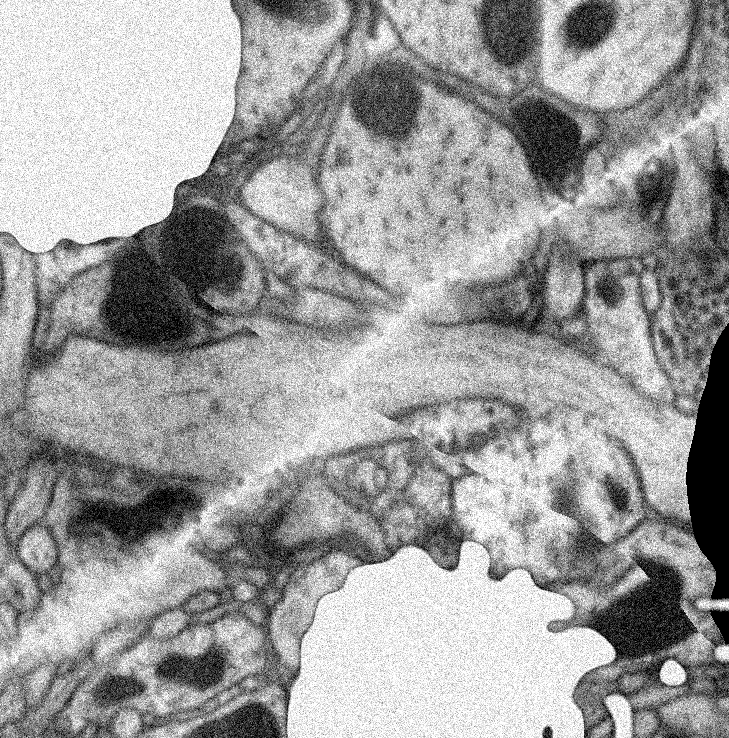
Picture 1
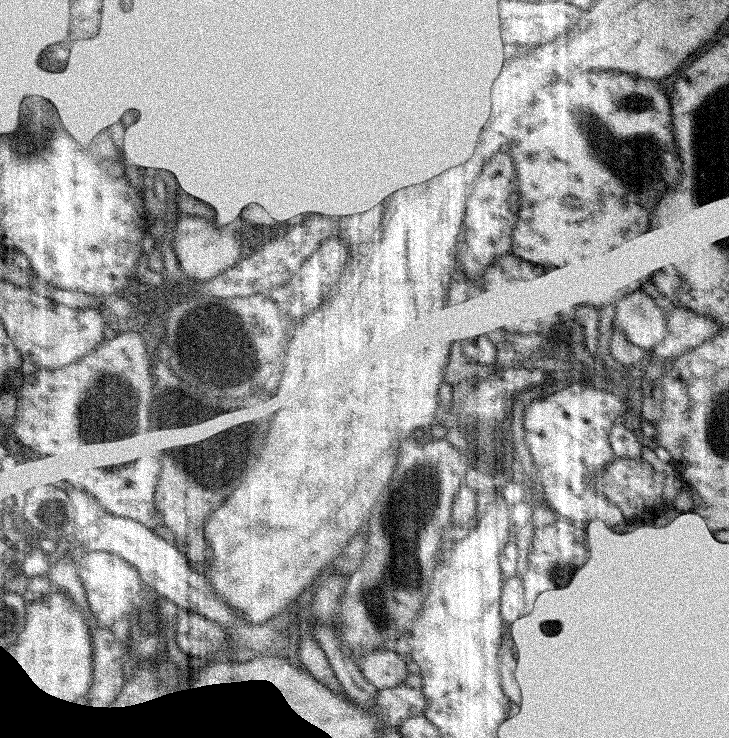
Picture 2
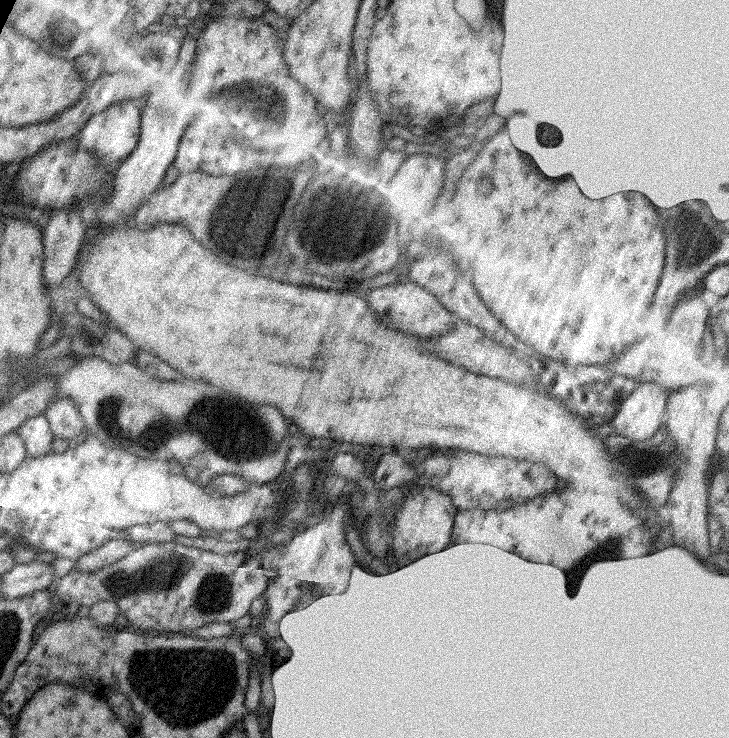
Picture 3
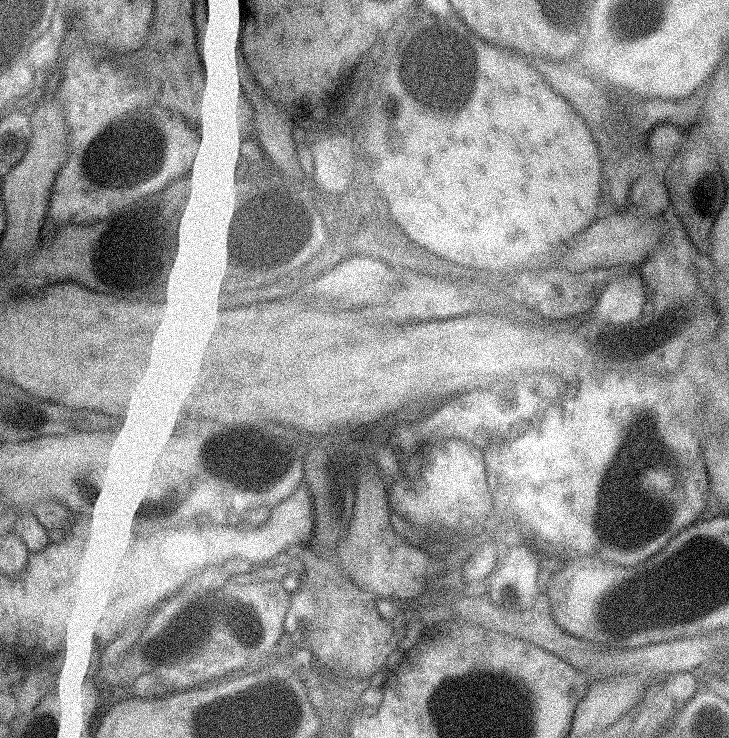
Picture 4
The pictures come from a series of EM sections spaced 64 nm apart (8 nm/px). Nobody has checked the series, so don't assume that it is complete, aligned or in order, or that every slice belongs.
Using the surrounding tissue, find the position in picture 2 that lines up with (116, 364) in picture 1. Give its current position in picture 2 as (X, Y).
(252, 496)

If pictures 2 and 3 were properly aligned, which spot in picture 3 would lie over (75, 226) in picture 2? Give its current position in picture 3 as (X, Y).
(419, 61)

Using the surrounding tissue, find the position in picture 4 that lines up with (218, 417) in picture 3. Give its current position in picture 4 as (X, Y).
(225, 455)

